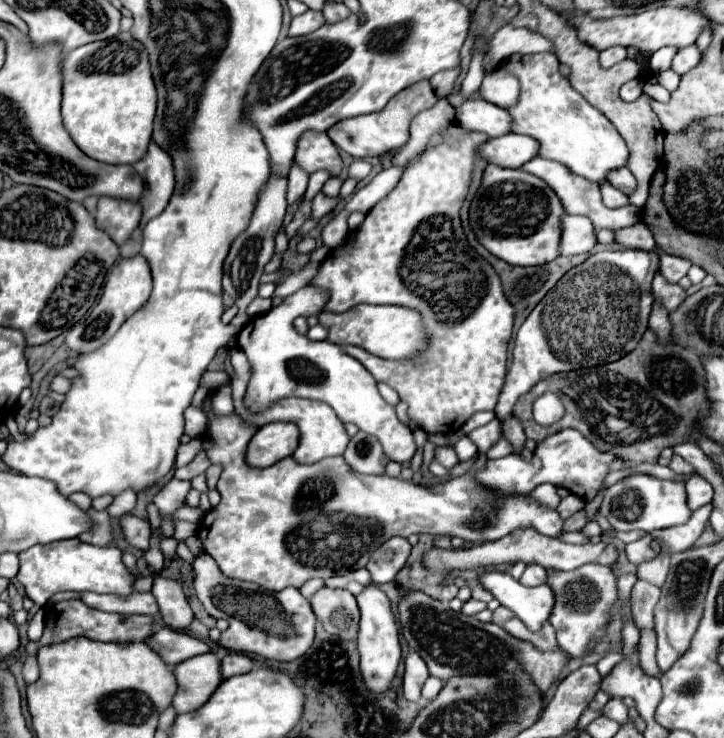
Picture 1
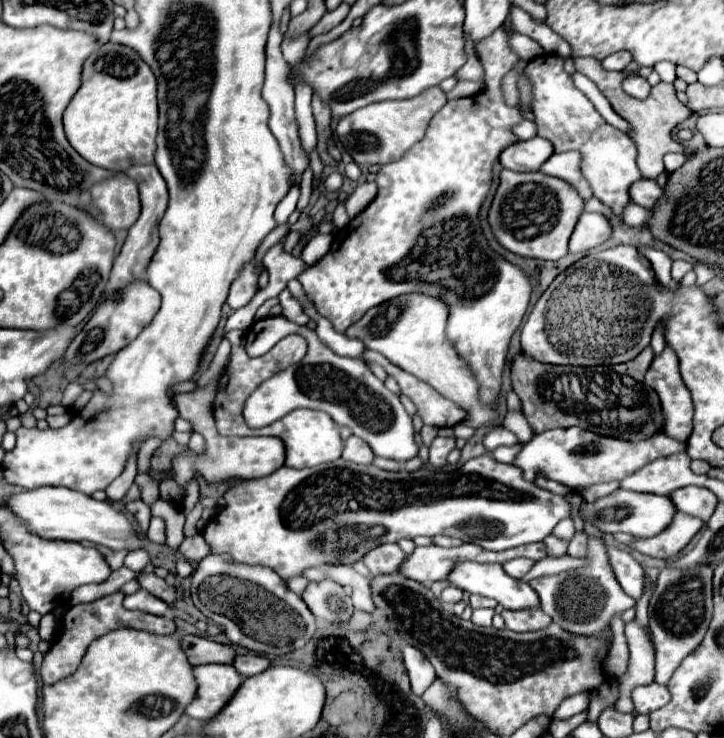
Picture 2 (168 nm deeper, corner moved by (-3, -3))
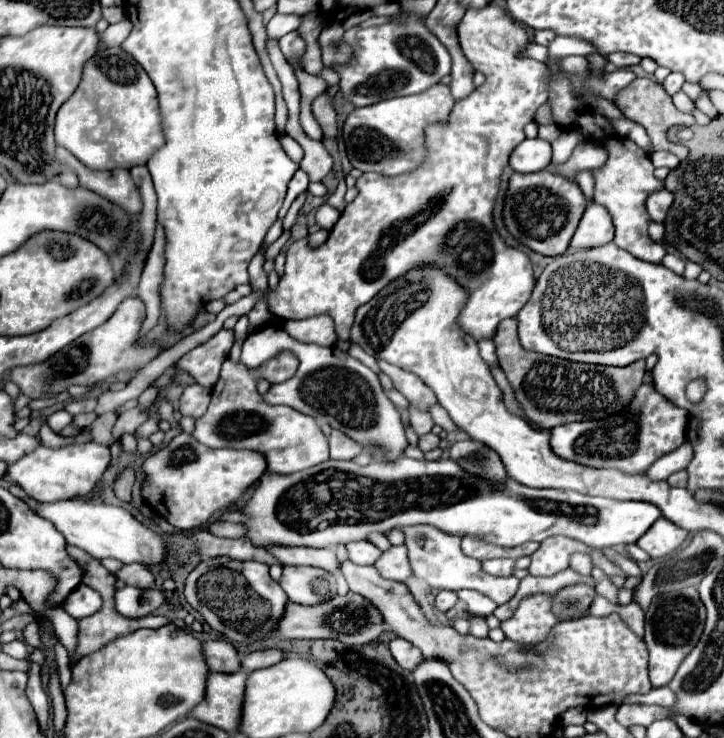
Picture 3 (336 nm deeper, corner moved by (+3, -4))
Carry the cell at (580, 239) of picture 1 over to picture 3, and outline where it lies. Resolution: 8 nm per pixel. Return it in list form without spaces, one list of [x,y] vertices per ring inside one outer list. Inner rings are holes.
[[[589,202],[587,210],[581,218],[581,224],[571,240],[571,248],[577,250],[577,248],[603,246],[613,240],[613,234],[615,234],[615,228],[613,228],[609,212],[603,206]]]

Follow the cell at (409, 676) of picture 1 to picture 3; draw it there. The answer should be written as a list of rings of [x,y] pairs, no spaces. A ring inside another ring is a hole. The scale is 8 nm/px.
[[[403,638],[391,640],[389,648],[391,648],[391,654],[393,654],[393,658],[397,660],[397,664],[403,666],[405,670],[411,670],[411,672],[413,672],[415,666],[423,660],[419,648],[415,648],[411,642],[407,642],[407,640],[403,640]]]

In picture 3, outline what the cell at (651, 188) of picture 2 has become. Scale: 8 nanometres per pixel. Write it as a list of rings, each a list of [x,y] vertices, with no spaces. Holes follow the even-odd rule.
[[[659,190],[655,194],[651,194],[651,198],[647,198],[647,210],[651,214],[651,220],[653,222],[665,222],[667,218],[667,212],[673,204],[673,194],[667,192],[667,190]]]

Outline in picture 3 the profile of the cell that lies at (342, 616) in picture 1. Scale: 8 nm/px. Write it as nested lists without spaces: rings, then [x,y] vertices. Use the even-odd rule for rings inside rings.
[[[283,566],[279,584],[291,602],[307,606],[325,602],[337,594],[335,574],[313,566]]]

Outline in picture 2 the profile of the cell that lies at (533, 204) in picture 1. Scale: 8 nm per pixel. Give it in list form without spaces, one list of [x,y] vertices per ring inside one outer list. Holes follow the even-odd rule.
[[[503,169],[487,219],[495,239],[507,251],[541,261],[559,261],[567,255],[567,241],[573,233],[577,217],[583,211],[583,205],[585,203],[577,191],[561,179],[549,177],[541,171],[515,173]]]

